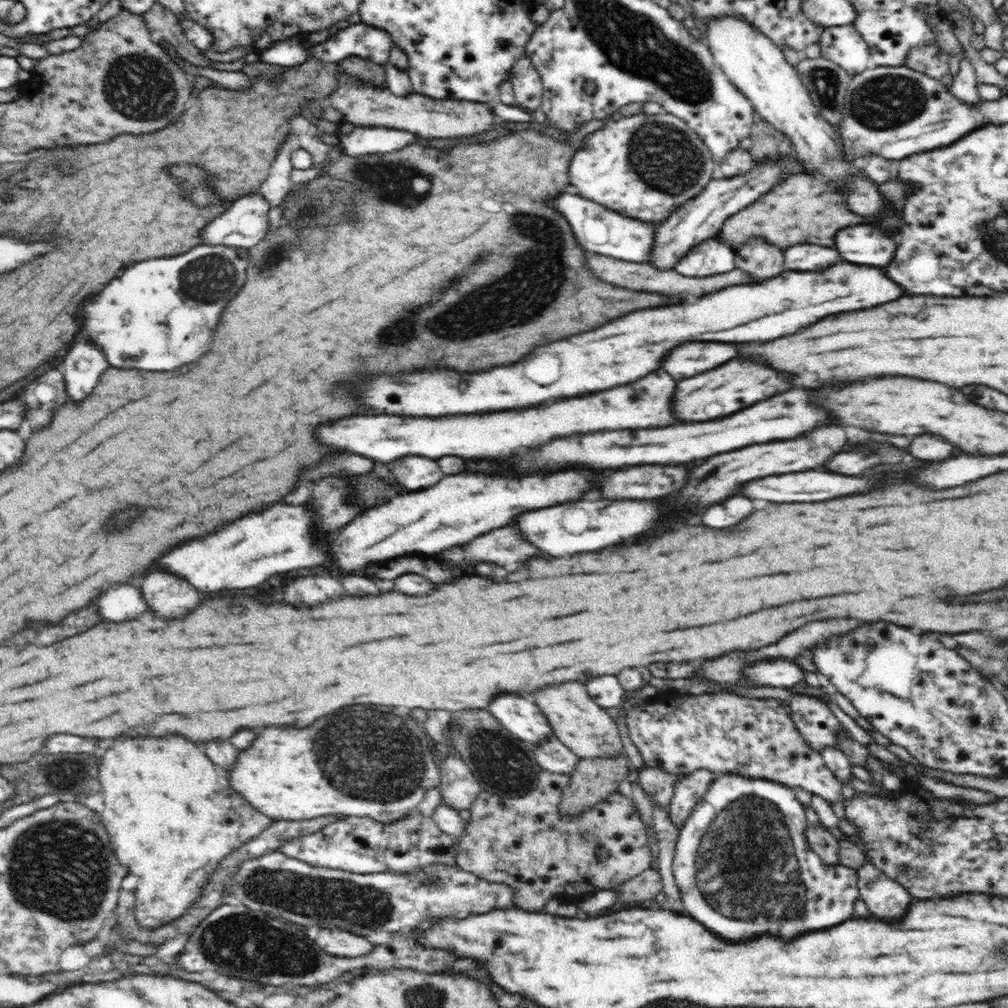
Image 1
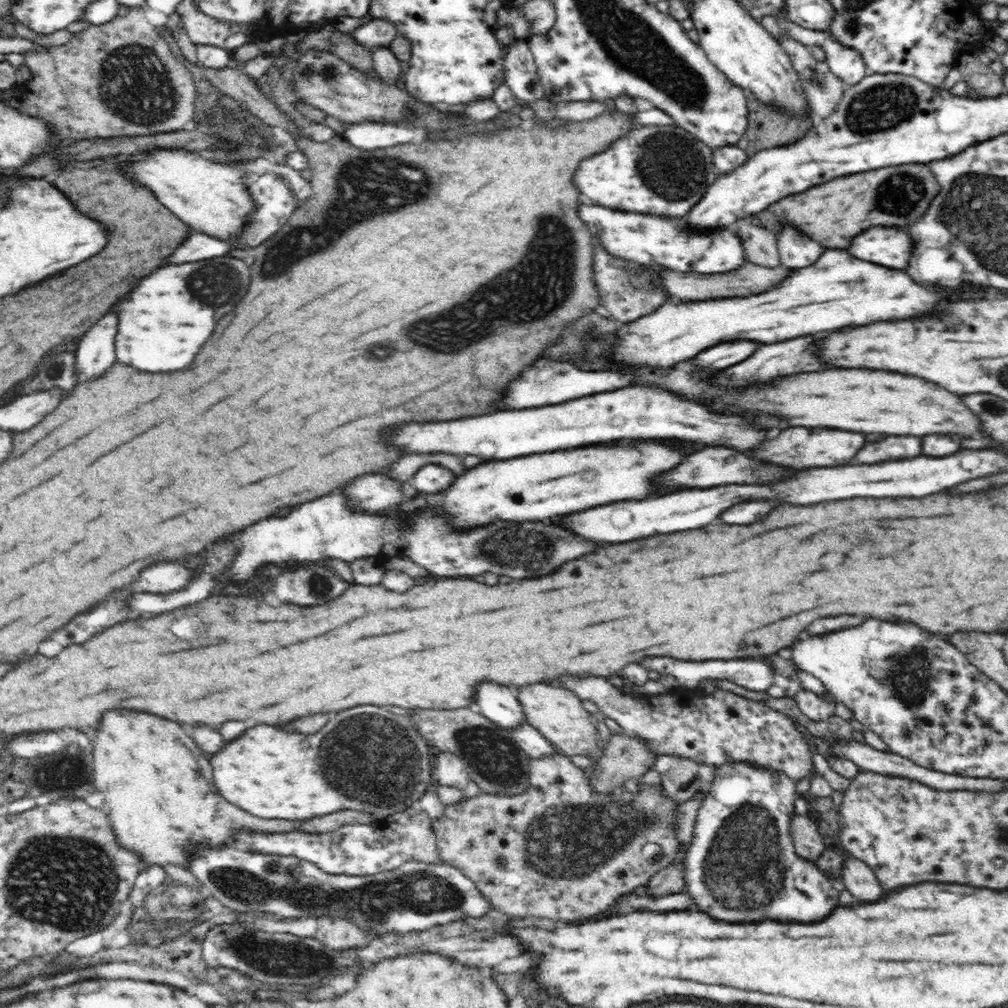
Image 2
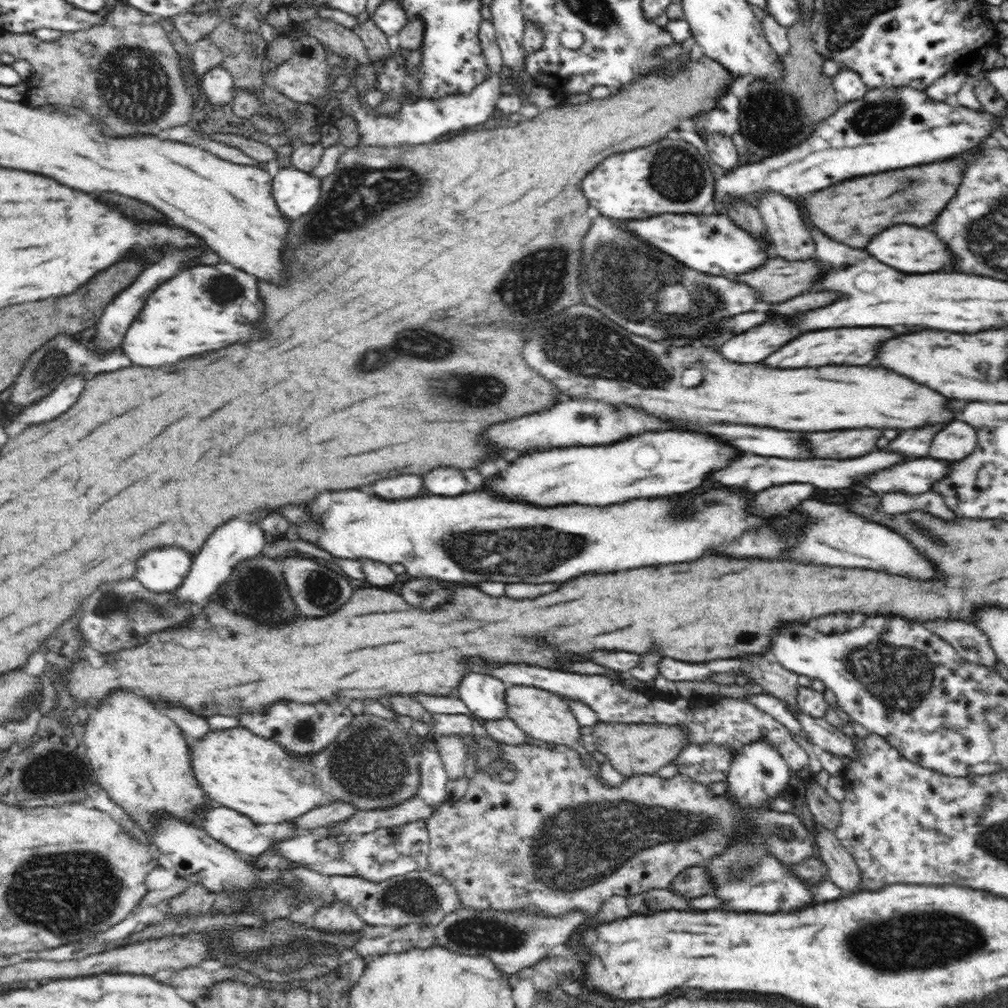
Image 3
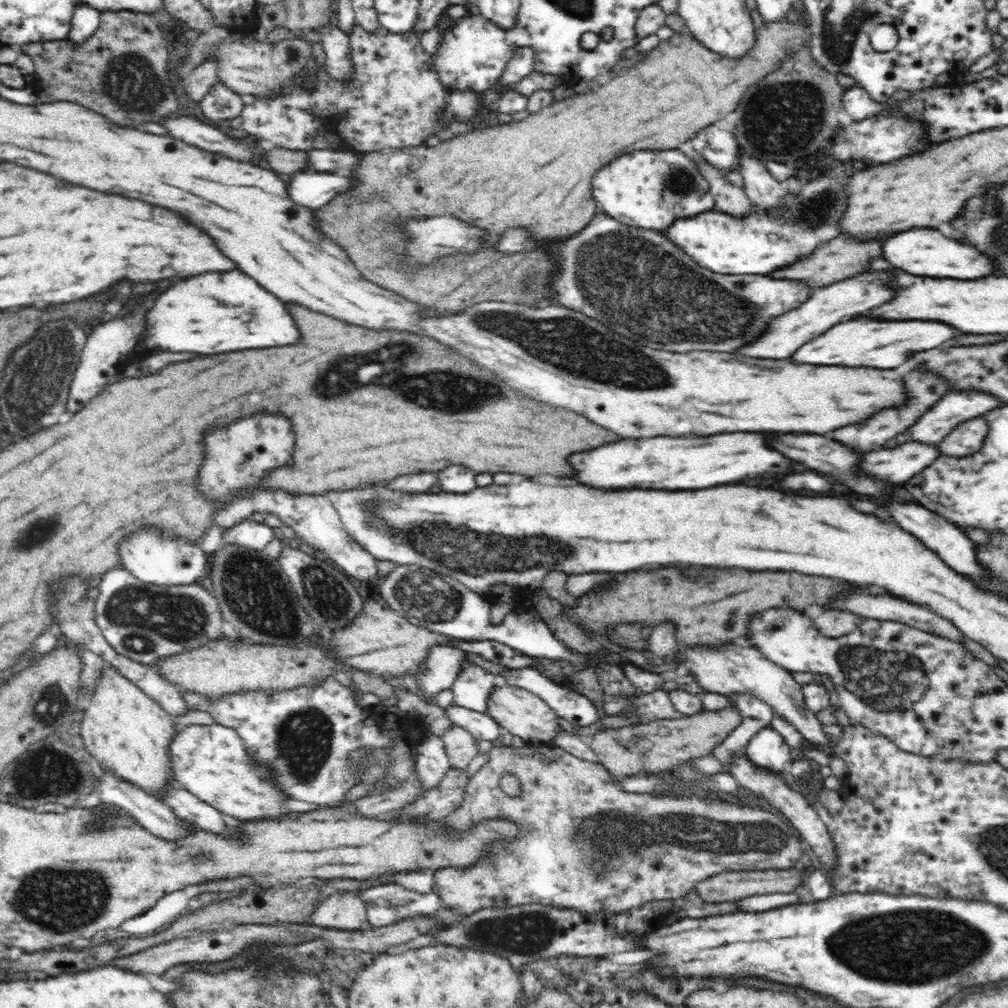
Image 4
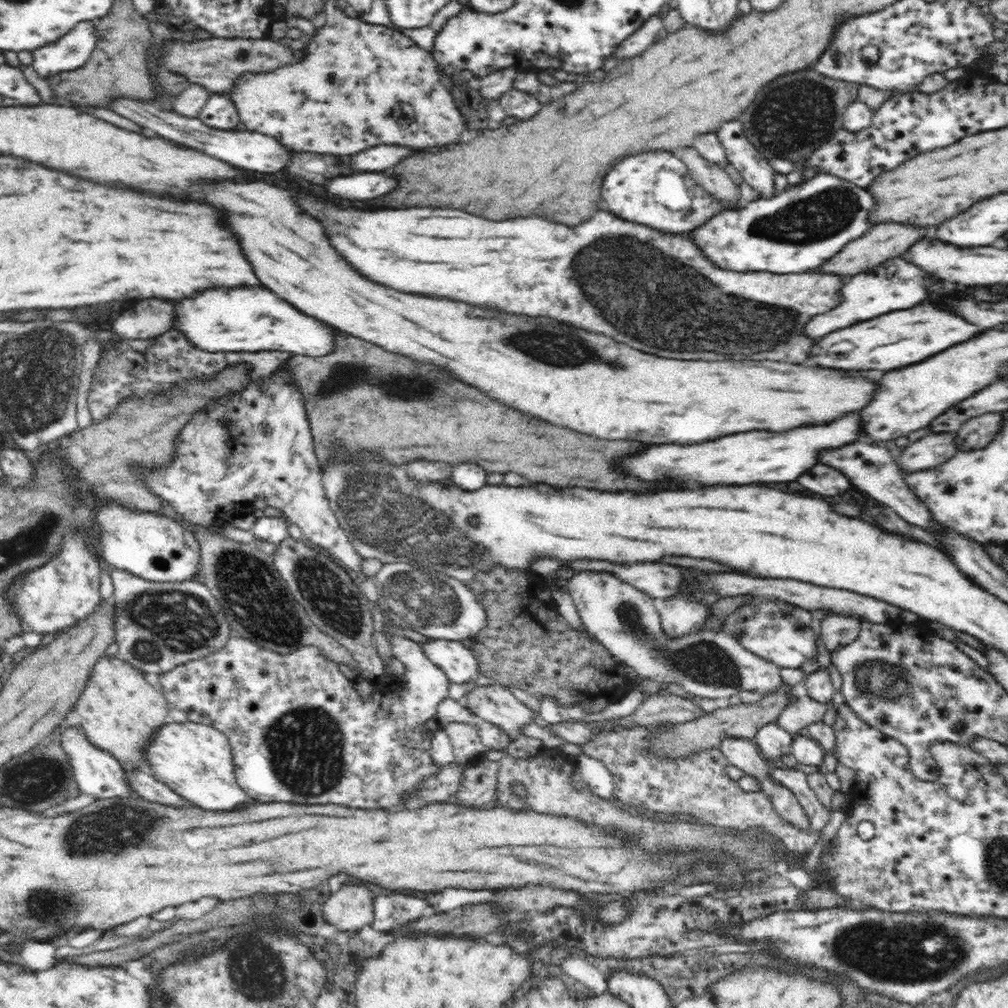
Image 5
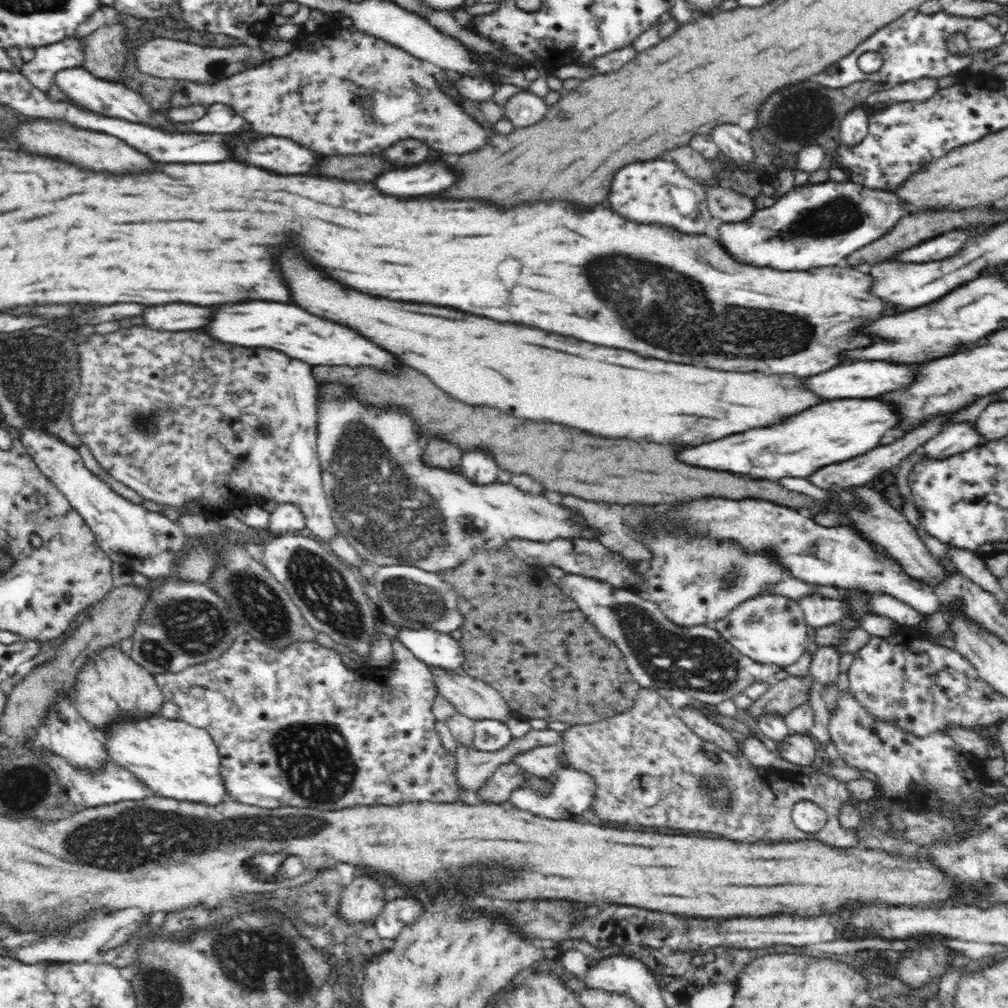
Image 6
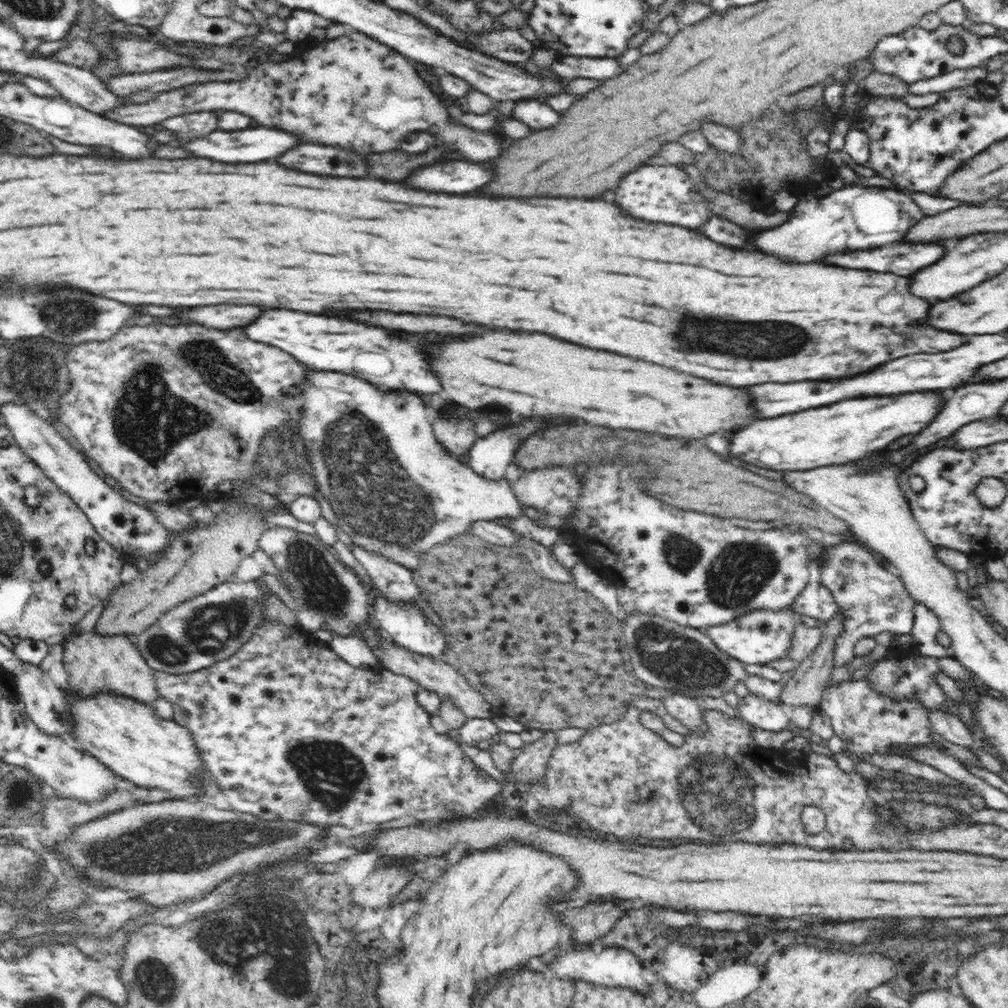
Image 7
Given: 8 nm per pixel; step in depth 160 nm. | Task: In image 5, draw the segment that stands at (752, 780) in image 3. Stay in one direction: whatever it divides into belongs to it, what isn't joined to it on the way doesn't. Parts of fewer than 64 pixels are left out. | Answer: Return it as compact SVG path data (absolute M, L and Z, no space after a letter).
M774 722L762 726L751 740L768 759L777 760L791 754L793 739L792 734Z

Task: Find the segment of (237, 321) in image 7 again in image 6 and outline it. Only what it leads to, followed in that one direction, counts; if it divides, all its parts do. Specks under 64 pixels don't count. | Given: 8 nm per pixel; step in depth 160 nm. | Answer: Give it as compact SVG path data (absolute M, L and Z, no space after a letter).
M162 304L148 306L144 312L144 327L154 330L194 330L202 328L212 318L212 308L192 304Z

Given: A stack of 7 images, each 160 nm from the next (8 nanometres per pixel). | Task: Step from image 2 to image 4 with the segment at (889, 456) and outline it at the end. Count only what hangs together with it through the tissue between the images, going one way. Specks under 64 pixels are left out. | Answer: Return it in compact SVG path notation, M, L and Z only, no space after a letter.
M954 392L954 394L946 394L938 404L934 404L934 408L930 408L930 412L926 412L918 424L914 424L914 428L910 428L910 434L914 440L918 442L924 442L924 444L938 444L942 442L960 422L964 420L970 420L970 418L976 418L976 416L984 416L986 412L990 412L998 406L1004 404L996 404L998 400L992 397L992 395L984 394L984 392Z

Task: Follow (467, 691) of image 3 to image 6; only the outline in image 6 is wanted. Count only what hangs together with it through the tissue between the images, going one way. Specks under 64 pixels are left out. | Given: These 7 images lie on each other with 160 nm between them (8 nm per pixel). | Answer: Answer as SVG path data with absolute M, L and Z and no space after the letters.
M400 627L397 638L416 658L428 666L449 672L463 672L462 646L450 634L429 627L418 630Z

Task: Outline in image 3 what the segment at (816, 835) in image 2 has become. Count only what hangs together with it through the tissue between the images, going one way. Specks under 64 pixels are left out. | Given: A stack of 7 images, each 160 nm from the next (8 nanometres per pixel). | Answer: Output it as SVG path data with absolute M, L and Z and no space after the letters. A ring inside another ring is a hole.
M504 743L502 746L501 759L493 760L486 768L477 770L477 774L473 779L469 780L468 790L466 794L457 801L446 800L438 808L434 814L427 820L427 829L430 835L430 850L429 850L429 868L428 871L432 874L443 875L447 878L458 893L459 902L462 903L464 909L486 910L492 909L497 911L509 911L516 909L524 909L530 913L544 913L548 916L560 916L570 911L580 911L586 916L595 915L611 896L630 896L646 893L654 890L669 890L672 886L672 880L678 872L686 870L688 866L664 866L664 864L688 864L690 866L704 866L710 858L726 852L728 844L732 842L736 830L757 830L763 836L765 848L769 855L779 860L782 864L793 865L804 859L810 859L814 854L814 839L813 835L802 825L800 818L792 812L777 812L766 809L765 811L738 811L734 807L734 801L730 801L728 797L723 795L716 795L708 785L700 784L686 775L676 775L669 779L662 779L661 777L650 774L634 775L627 777L621 784L614 787L608 785L607 782L602 783L598 778L595 778L590 771L590 767L585 766L580 759L580 754L570 746L556 745L555 748L540 748L540 746L530 746L528 744L520 744L520 746L512 746ZM511 766L514 771L514 780L504 782L498 772L502 772L502 768ZM658 848L658 870L664 872L664 876L658 876L658 880L654 880L652 876L652 866L654 866L654 850Z

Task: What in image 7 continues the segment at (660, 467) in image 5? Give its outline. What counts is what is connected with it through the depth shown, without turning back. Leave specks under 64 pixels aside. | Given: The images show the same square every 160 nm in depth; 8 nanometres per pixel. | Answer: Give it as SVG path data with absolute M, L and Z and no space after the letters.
M940 392L850 398L780 418L756 420L734 434L730 452L748 464L768 470L810 470L830 464L848 464L870 452L884 450L906 434L920 434L940 414L942 406L944 394Z

